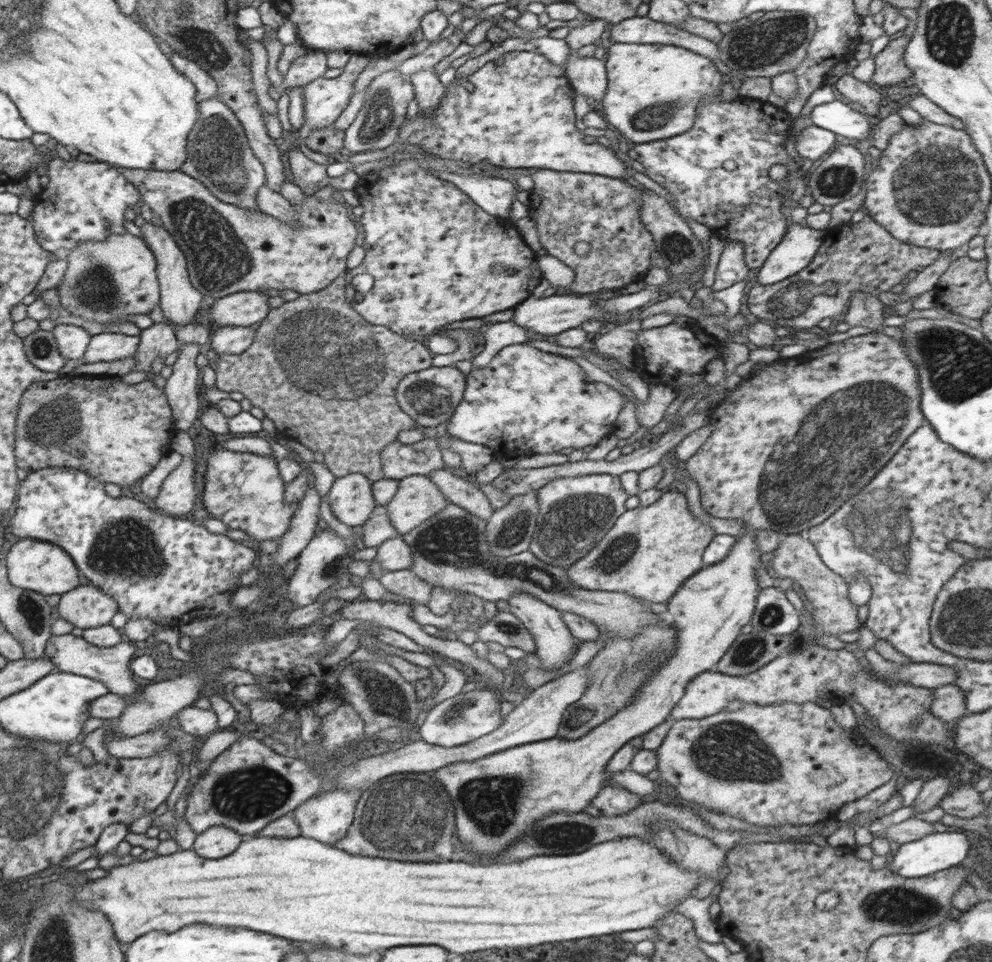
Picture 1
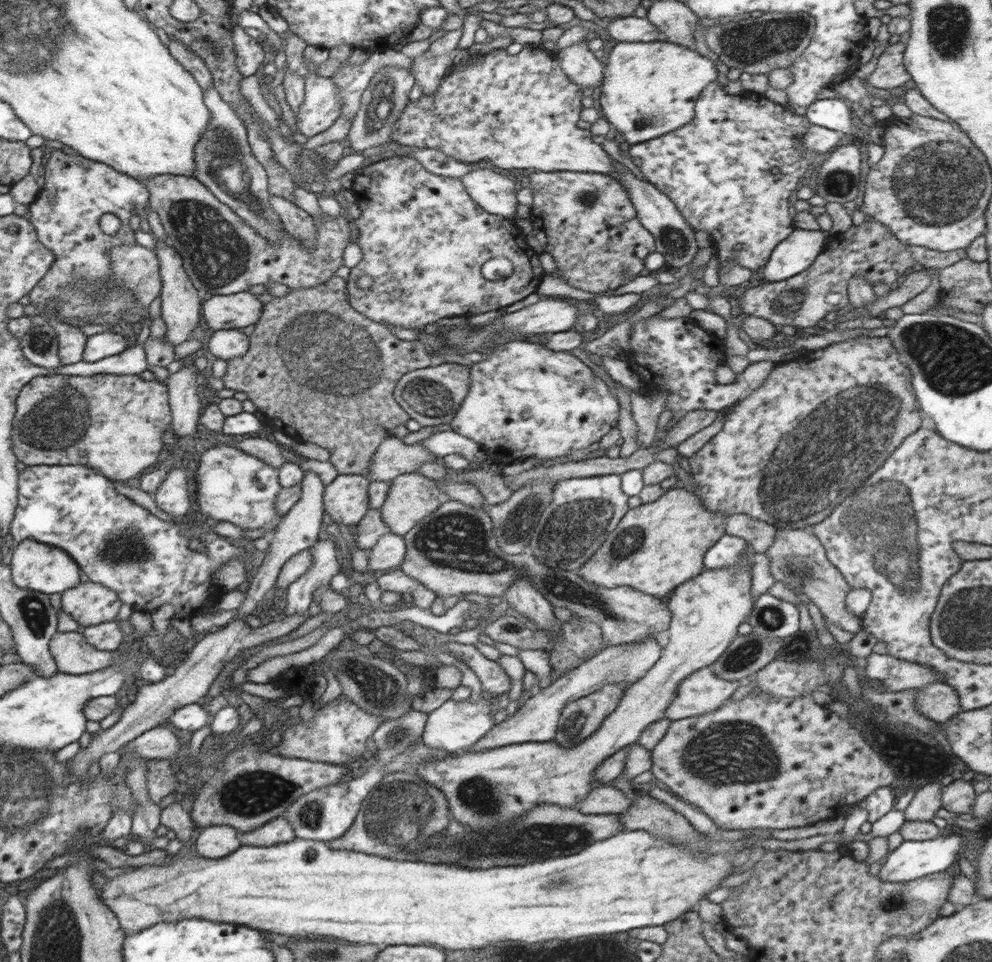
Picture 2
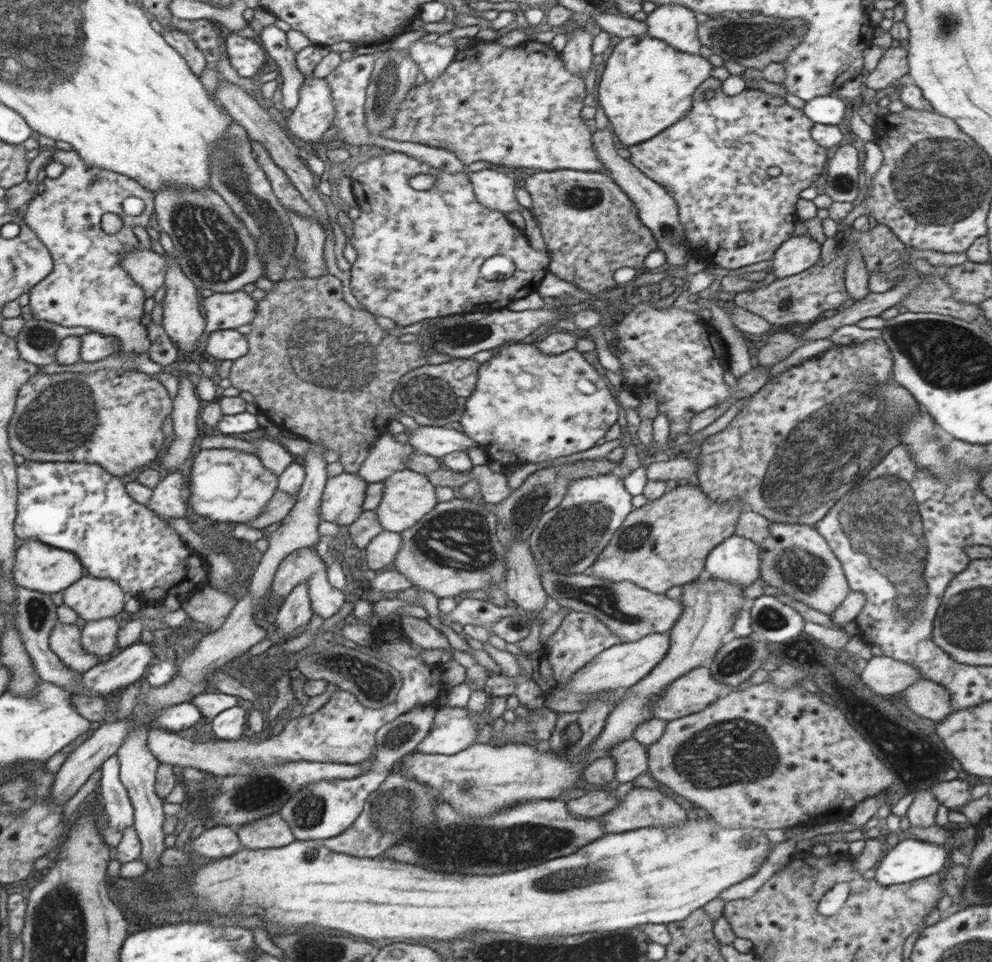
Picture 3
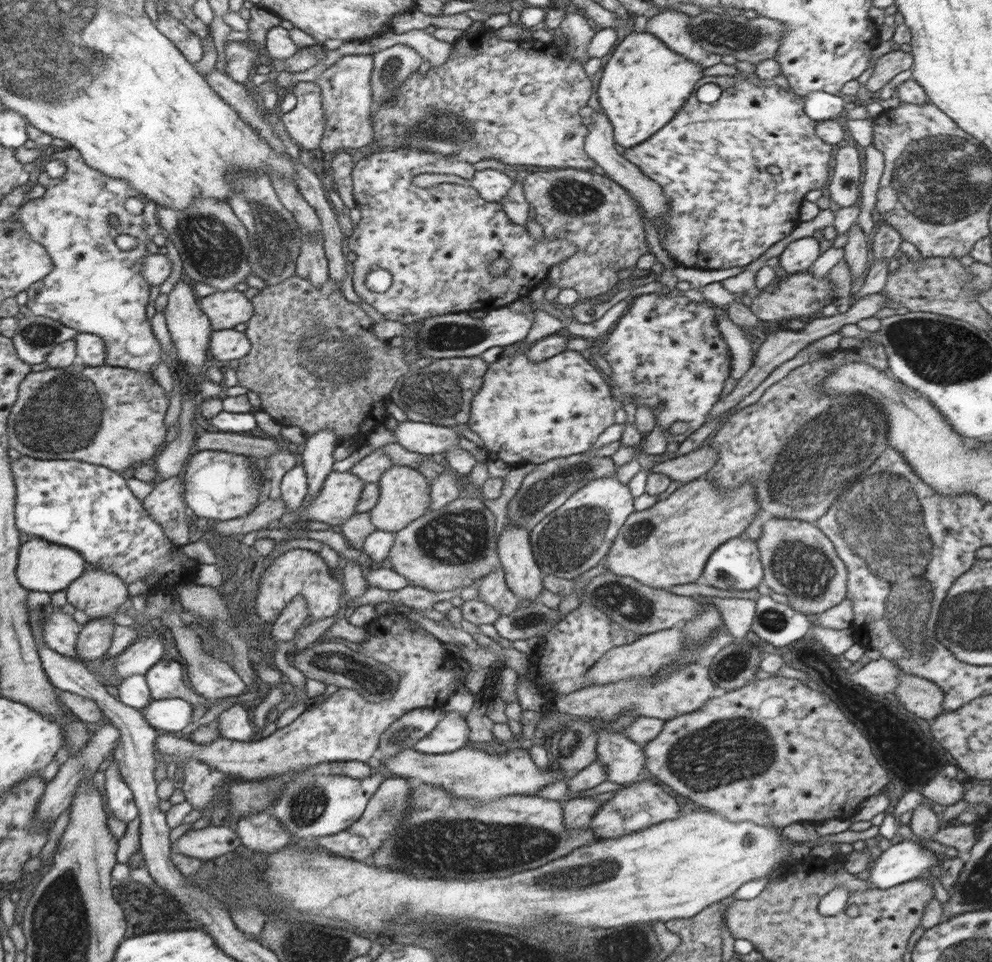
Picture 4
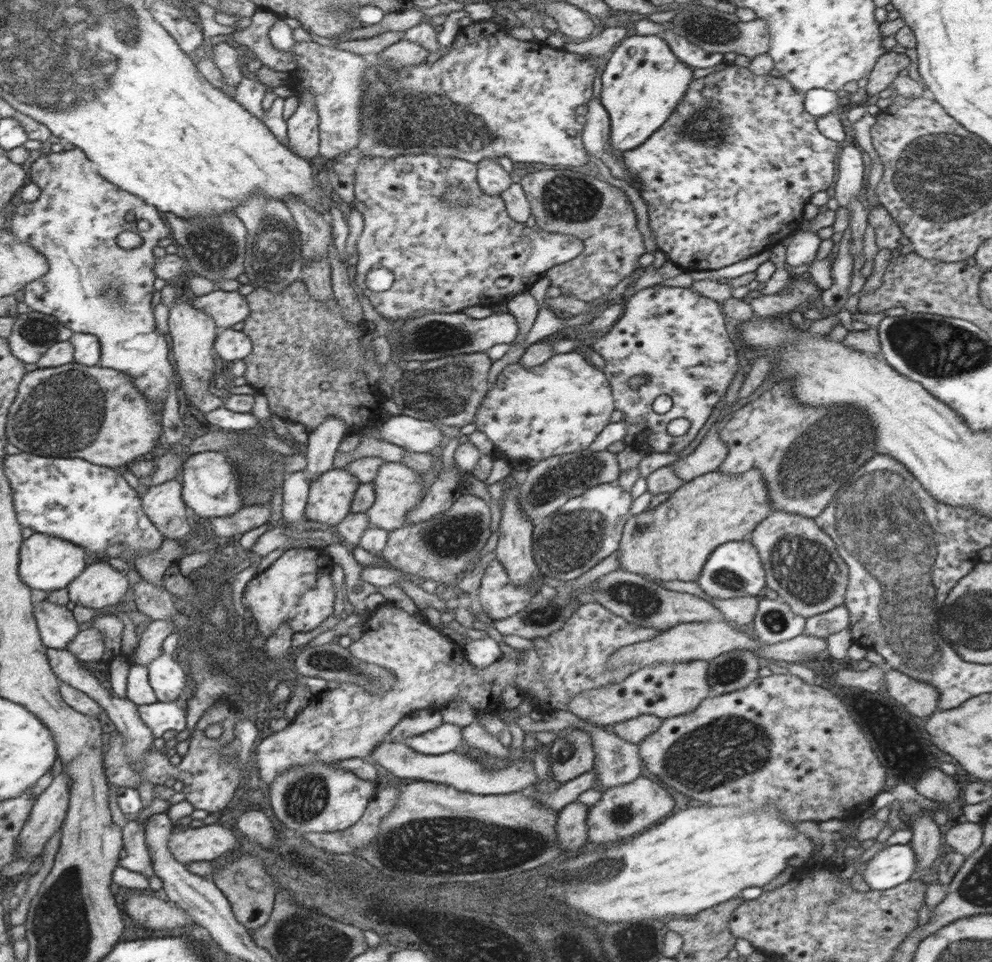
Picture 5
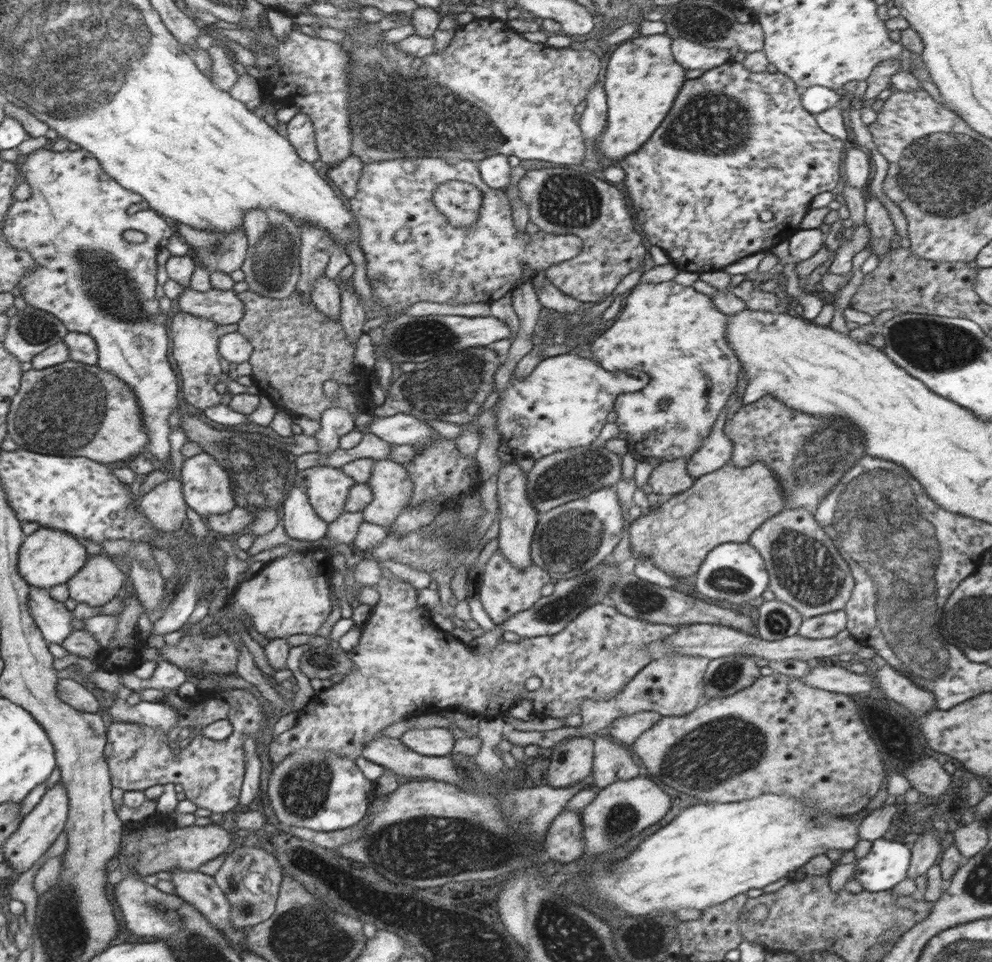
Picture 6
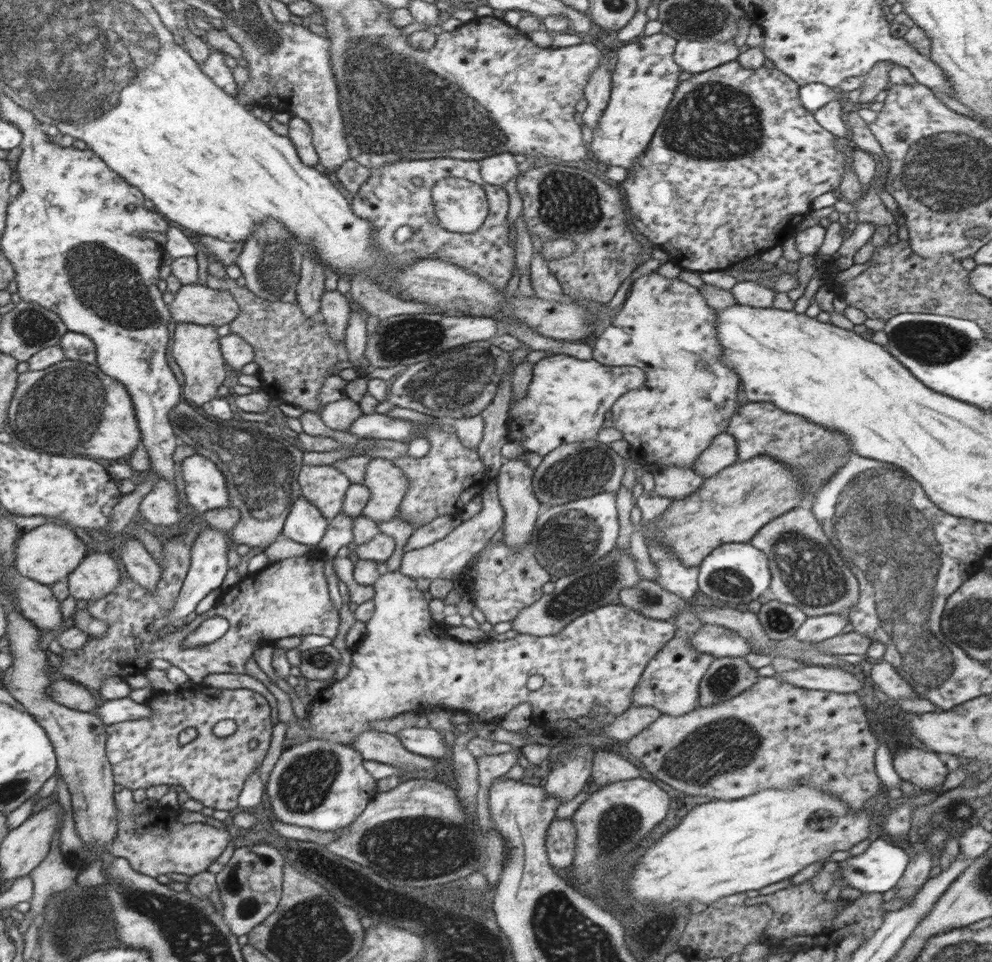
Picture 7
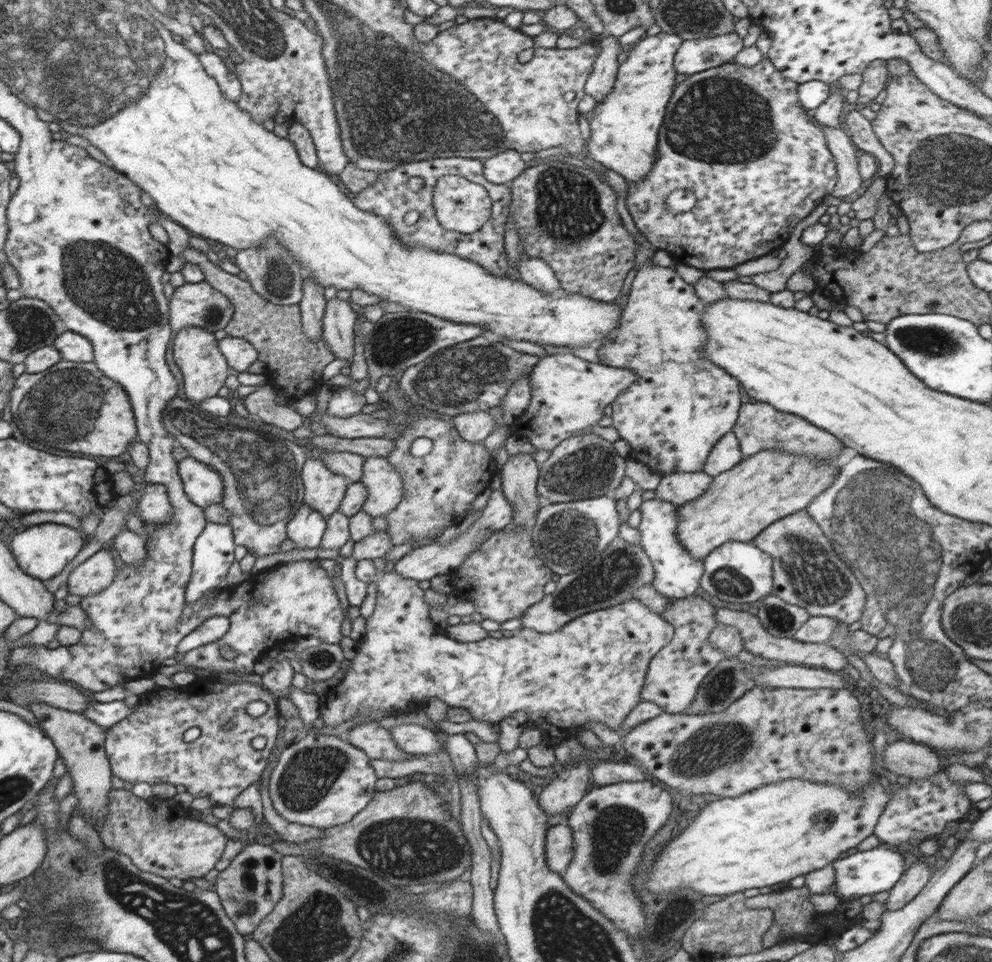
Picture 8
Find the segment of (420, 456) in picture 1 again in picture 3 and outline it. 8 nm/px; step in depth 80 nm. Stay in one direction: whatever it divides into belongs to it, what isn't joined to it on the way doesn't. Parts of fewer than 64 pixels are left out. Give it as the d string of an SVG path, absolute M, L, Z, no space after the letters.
M388 432L382 434L357 472L367 483L384 482L393 472L406 469L412 455L418 454L412 446L396 442Z

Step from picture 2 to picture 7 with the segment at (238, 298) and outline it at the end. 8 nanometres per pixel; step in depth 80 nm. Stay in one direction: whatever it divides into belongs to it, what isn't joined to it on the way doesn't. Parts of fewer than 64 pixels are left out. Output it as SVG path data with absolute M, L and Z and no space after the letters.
M195 283L182 285L171 303L175 323L212 325L218 328L236 320L241 312L233 294Z

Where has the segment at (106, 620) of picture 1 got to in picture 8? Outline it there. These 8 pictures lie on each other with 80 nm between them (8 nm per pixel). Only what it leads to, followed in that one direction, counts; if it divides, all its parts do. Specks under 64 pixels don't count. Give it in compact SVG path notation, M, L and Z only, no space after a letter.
M104 547L76 566L69 574L66 585L70 594L81 597L92 596L114 584L116 575L116 562Z

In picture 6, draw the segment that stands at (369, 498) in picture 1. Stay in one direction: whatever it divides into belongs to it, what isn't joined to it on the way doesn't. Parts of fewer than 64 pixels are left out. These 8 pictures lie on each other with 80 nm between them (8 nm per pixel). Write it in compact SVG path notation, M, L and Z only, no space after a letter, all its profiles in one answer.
M326 465L297 471L295 482L305 486L314 512L328 525L345 514L348 493L356 483L342 469Z

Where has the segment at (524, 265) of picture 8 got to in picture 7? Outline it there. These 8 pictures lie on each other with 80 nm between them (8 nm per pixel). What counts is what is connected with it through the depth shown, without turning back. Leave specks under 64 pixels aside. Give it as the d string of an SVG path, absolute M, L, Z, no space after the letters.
M531 234L533 254L531 260L531 285L535 290L535 296L544 300L556 302L572 301L563 293L558 279L551 273L550 266L541 257L542 240L537 234Z

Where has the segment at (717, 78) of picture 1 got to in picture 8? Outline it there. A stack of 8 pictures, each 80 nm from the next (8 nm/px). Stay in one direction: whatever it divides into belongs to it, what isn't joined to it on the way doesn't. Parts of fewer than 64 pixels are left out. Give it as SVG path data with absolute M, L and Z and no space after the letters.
M661 31L634 44L628 50L626 60L619 64L613 89L597 103L589 120L591 136L586 141L585 154L624 176L626 182L642 182L653 169L658 131L676 86L677 70L672 66L672 60L684 41L677 35Z

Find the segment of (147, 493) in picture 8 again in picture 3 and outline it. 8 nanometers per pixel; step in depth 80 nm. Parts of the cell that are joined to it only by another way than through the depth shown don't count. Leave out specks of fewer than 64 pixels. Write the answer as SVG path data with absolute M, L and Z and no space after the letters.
M178 470L165 473L163 479L153 488L153 494L149 504L150 510L158 517L166 519L169 524L170 519L180 518L186 514L188 506L182 500L182 490L184 490L184 478Z

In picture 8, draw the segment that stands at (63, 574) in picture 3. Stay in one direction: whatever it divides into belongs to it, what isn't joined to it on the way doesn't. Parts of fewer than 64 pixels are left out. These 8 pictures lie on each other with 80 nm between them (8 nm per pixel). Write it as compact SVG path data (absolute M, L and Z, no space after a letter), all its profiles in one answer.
M40 524L26 528L24 532L16 534L10 542L10 550L19 567L34 578L41 581L58 577L78 558L82 549L82 538L74 528L62 526L62 524Z

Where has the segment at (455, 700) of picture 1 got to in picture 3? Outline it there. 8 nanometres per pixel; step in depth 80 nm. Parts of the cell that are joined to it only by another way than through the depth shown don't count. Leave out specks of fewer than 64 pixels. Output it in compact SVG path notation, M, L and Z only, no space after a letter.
M443 703L435 709L434 720L428 734L418 743L416 752L422 754L456 754L476 742L479 734L479 720L469 715L468 707L450 707Z

